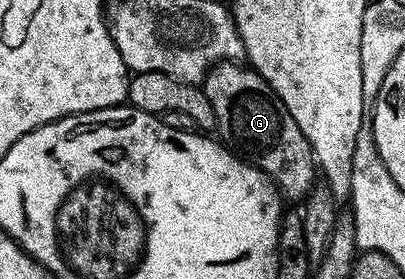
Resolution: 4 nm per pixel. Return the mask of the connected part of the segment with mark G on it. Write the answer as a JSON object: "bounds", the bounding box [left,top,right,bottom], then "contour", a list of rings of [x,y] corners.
{"bounds":[203,61,315,202],"contour":[[[219,61],[205,75],[203,88],[215,107],[216,136],[242,161],[262,169],[273,180],[282,198],[300,202],[315,184],[315,158],[307,135],[291,119],[291,111],[256,69],[237,61]]]}

